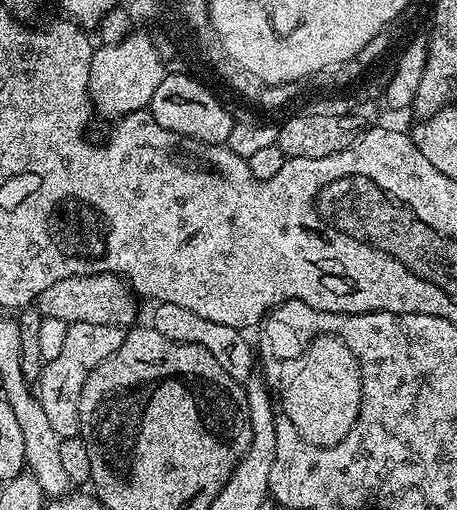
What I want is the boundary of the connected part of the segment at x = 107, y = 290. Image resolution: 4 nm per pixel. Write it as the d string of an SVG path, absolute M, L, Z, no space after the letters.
M101 272L95 276L69 276L56 286L48 286L36 301L40 315L48 318L60 318L60 322L96 322L96 326L116 326L126 328L133 325L135 293L129 283L113 272Z

